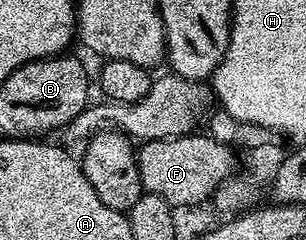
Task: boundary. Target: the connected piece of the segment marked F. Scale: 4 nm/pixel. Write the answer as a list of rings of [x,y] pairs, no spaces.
[[[209,134],[198,135],[148,140],[136,152],[143,189],[151,196],[164,198],[164,202],[178,210],[189,204],[198,204],[201,200],[209,201],[214,191],[236,172],[233,147],[230,149],[226,142],[214,140]]]

